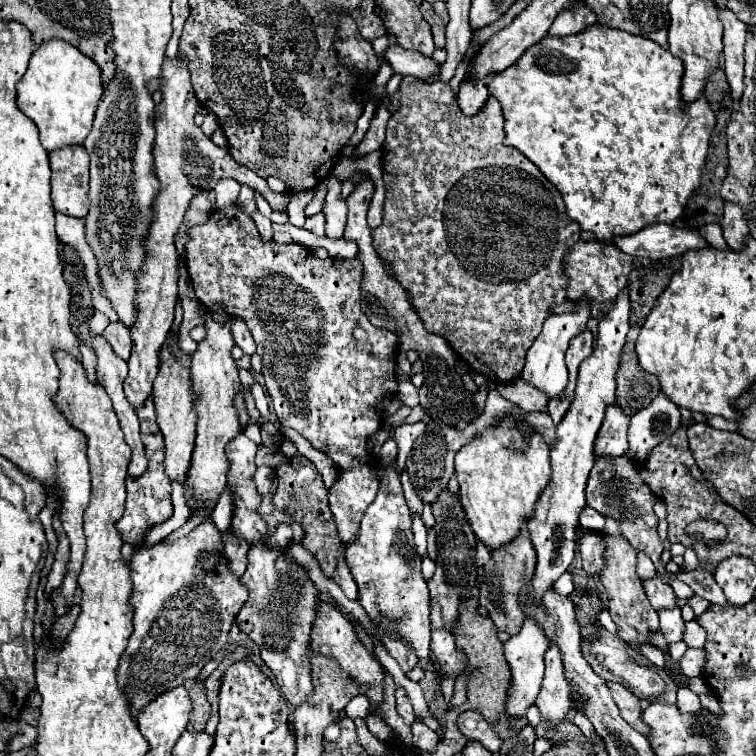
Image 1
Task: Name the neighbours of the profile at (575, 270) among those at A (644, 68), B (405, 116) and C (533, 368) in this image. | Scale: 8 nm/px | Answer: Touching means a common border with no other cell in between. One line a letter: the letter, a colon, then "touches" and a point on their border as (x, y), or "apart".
A: touches (603, 241)
B: touches (564, 268)
C: touches (584, 298)

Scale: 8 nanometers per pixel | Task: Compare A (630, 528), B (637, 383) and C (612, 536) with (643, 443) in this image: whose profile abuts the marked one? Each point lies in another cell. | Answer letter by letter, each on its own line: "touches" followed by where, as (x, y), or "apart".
A: touches (629, 459)
B: touches (646, 404)
C: apart

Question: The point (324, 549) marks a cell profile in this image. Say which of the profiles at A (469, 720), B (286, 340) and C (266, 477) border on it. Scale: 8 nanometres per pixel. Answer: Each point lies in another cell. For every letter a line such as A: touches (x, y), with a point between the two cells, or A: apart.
A: apart
B: touches (334, 519)
C: touches (274, 481)

